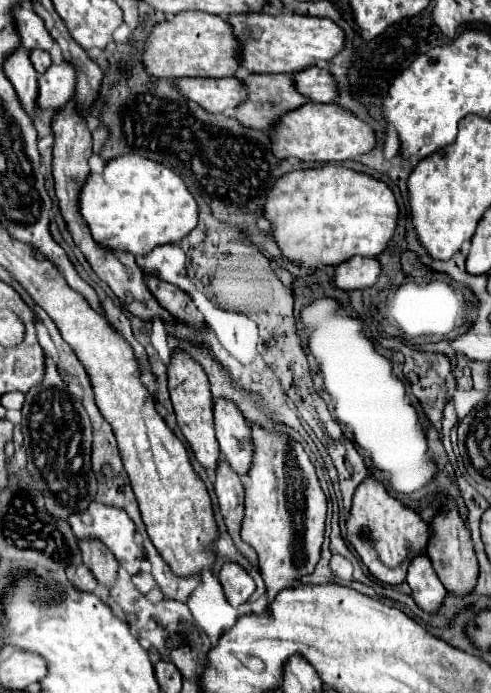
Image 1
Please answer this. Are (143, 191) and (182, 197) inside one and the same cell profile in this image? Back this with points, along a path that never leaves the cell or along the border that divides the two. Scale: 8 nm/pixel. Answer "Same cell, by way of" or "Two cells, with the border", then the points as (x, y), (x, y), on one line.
Same cell, by way of (143, 186), (163, 195)

